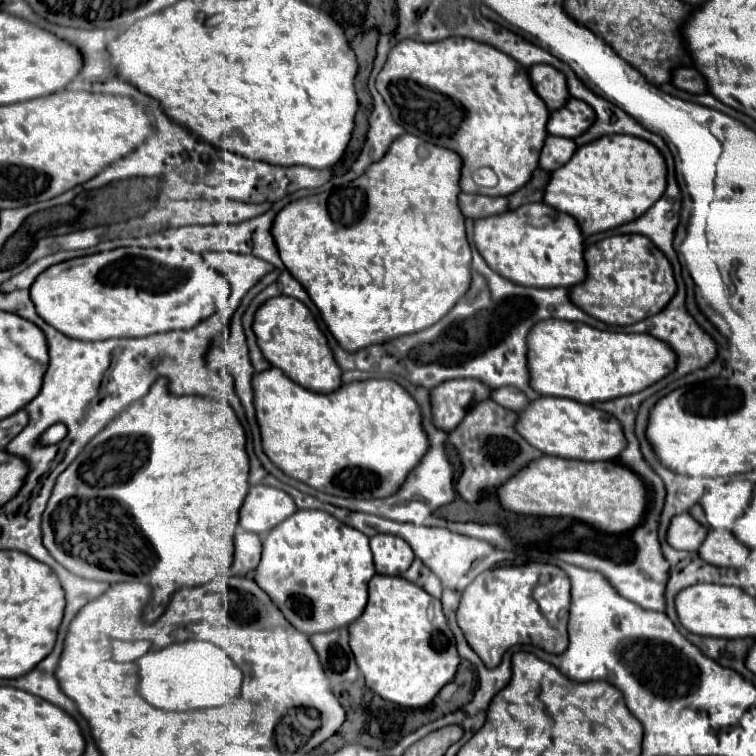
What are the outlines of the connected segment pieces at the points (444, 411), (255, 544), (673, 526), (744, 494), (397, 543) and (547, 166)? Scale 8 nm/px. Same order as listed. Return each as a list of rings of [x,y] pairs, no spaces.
[[[453,379],[447,383],[443,381],[431,389],[433,425],[451,433],[461,423],[471,405],[489,399],[489,391],[489,387],[475,379]]]
[[[237,529],[235,531],[235,557],[233,557],[233,575],[251,575],[261,559],[261,539],[255,533]]]
[[[681,513],[671,519],[667,529],[667,543],[675,549],[697,551],[707,535],[707,529],[701,527],[689,513]]]
[[[745,479],[727,481],[709,489],[699,501],[711,529],[731,529],[753,495],[753,483]]]
[[[381,533],[371,537],[371,551],[375,557],[375,569],[381,575],[401,575],[415,559],[411,547],[395,535]]]
[[[549,135],[545,139],[545,145],[543,145],[541,155],[539,155],[539,167],[545,171],[555,171],[571,159],[575,149],[577,149],[577,145],[573,139]]]

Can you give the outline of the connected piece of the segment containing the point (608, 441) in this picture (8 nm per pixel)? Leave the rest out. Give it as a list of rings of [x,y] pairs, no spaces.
[[[539,397],[535,401],[529,401],[529,405],[517,417],[517,433],[521,433],[525,441],[533,443],[535,449],[539,449],[545,455],[581,461],[615,459],[627,443],[621,431],[621,423],[615,417],[591,405],[583,405],[579,401],[561,397]]]

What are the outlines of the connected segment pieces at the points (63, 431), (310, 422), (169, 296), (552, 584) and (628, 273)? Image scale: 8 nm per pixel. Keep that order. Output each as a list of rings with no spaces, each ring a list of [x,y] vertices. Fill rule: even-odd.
[[[63,423],[59,425],[51,425],[43,435],[41,435],[41,445],[55,445],[57,441],[63,441],[67,435],[67,427]]]
[[[277,367],[253,375],[255,417],[261,431],[265,455],[291,479],[297,479],[317,491],[355,497],[383,499],[399,489],[407,473],[419,463],[427,451],[427,437],[421,429],[421,413],[413,397],[391,379],[367,379],[343,383],[333,393],[315,393],[293,383]]]
[[[129,247],[69,259],[45,269],[31,285],[31,301],[39,317],[71,339],[117,339],[147,337],[173,329],[191,329],[215,311],[217,291],[229,289],[227,279],[211,269],[201,255],[187,249],[141,249]]]
[[[549,563],[493,567],[483,571],[461,593],[457,625],[487,667],[497,667],[503,653],[513,645],[535,645],[547,653],[563,653],[567,649],[569,591],[569,577]]]
[[[613,235],[589,245],[583,253],[587,263],[585,281],[569,289],[569,299],[587,315],[607,325],[633,325],[661,311],[675,295],[671,263],[645,235]]]

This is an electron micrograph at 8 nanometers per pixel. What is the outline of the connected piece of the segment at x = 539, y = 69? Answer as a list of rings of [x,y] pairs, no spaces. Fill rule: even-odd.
[[[533,65],[527,69],[535,93],[545,101],[549,111],[555,111],[565,105],[569,91],[565,85],[565,75],[549,65]]]

